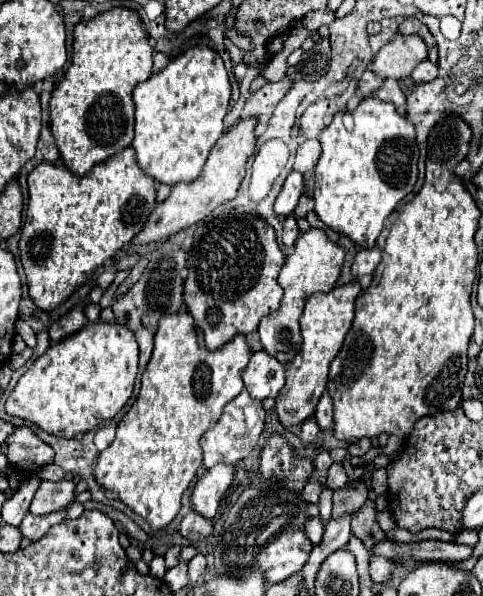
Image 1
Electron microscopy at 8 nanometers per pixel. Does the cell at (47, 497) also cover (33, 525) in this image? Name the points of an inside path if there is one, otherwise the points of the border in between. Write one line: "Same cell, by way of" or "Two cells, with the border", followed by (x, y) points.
Two cells, with the border (29, 512), (32, 513), (32, 515), (40, 516), (47, 515), (48, 513), (58, 512), (59, 510), (69, 507)

